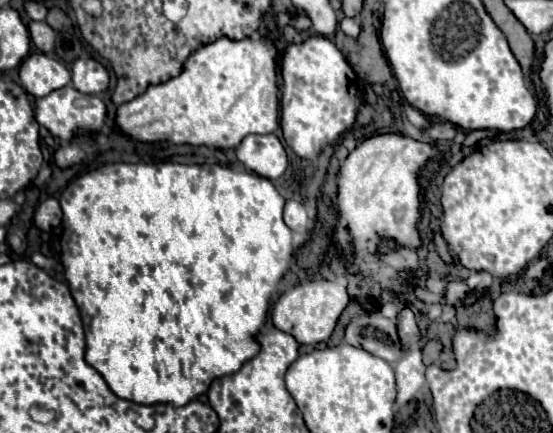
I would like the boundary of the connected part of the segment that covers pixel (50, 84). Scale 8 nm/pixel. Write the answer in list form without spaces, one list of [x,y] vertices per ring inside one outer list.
[[[44,53],[28,55],[20,67],[20,85],[26,89],[28,95],[36,99],[66,87],[70,81],[70,71]]]

